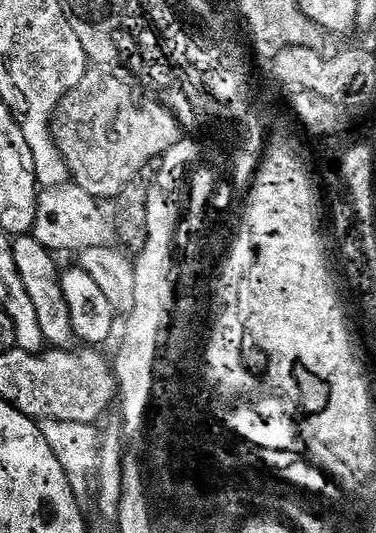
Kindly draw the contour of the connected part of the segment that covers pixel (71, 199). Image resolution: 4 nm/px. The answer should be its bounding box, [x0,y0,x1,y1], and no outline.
[31,182,116,254]

